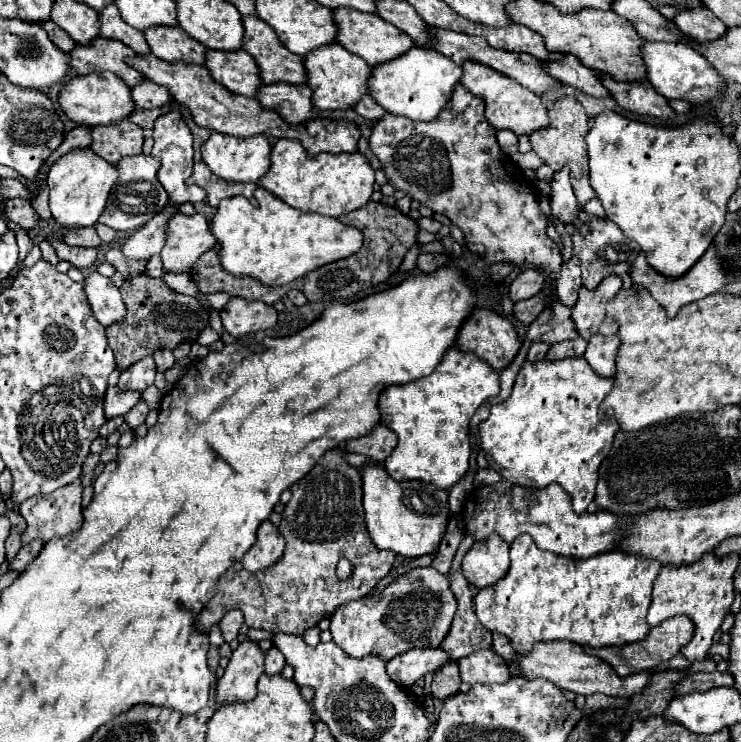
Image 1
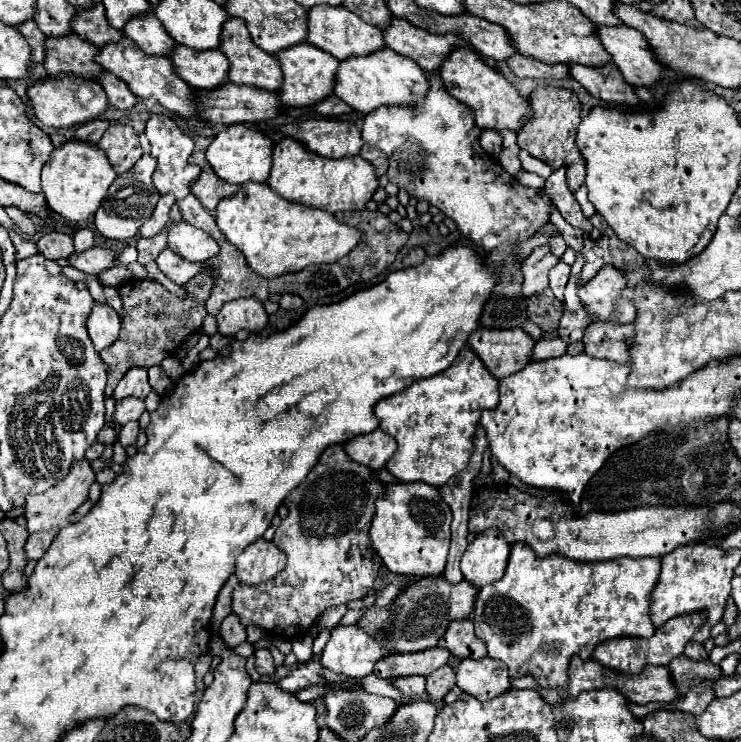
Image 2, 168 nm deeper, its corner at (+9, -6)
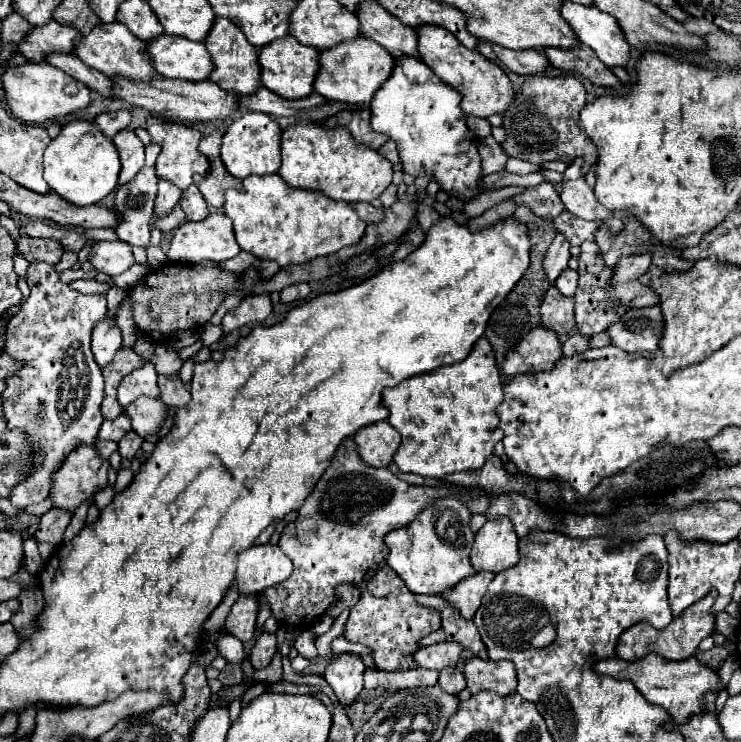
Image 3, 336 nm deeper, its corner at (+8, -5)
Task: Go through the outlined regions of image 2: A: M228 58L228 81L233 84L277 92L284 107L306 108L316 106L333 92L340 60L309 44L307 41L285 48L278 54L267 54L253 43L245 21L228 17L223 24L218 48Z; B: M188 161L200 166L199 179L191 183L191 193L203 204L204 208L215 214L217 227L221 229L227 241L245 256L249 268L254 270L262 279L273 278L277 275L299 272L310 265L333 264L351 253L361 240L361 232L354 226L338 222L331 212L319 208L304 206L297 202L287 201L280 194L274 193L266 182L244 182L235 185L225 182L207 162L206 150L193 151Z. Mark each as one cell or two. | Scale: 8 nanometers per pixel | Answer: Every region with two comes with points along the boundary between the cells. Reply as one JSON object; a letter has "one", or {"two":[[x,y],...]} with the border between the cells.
{"A":{"two":[[275,55],[274,57],[278,62],[282,76],[278,91]]},"B":{"two":[[240,185],[237,192],[225,196],[216,205],[215,213]]}}

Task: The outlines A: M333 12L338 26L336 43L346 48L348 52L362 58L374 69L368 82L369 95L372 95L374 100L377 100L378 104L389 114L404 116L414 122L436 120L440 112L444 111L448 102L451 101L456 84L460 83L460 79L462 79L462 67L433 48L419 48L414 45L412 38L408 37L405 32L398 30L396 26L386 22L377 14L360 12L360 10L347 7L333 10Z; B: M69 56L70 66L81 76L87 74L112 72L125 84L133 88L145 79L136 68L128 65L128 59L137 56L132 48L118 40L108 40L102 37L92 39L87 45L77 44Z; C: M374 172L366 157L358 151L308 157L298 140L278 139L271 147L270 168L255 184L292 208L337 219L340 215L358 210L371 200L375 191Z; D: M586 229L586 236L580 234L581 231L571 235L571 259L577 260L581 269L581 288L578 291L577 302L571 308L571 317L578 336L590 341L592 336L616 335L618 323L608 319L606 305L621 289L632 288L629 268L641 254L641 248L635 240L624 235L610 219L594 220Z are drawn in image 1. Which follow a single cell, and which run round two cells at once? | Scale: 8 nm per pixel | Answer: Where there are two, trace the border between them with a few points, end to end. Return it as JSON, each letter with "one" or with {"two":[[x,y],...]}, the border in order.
{"A":{"two":[[414,45],[405,53],[373,67]]},"B":"one","C":"one","D":{"two":[[581,285],[592,289],[607,275],[617,274],[622,280],[624,287]]}}

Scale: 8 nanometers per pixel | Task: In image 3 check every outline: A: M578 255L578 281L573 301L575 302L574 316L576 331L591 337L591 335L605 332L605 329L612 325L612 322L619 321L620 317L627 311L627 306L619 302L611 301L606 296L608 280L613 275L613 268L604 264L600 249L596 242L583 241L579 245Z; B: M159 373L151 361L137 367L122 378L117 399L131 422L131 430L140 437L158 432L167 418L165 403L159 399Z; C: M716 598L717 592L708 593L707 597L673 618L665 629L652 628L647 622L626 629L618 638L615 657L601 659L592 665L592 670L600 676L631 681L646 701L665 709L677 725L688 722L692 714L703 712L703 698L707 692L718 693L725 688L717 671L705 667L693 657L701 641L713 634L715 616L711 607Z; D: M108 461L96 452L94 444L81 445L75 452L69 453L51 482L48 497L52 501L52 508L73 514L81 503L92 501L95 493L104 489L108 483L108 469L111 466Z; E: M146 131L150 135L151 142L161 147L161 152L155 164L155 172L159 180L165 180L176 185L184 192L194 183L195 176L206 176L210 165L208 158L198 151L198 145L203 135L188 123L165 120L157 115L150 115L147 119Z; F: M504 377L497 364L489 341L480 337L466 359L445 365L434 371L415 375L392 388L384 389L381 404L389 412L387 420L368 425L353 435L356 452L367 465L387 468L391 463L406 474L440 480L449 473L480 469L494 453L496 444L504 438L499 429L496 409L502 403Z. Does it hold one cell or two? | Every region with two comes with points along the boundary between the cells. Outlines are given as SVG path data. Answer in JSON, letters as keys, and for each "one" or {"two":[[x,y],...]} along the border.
{"A":"one","B":{"two":[[158,398],[141,395],[124,408]]},"C":{"two":[[692,656],[671,660],[648,652],[639,660],[633,661],[615,657]]},"D":"one","E":"one","F":{"two":[[387,420],[400,435],[399,444],[393,453],[393,461]]}}

